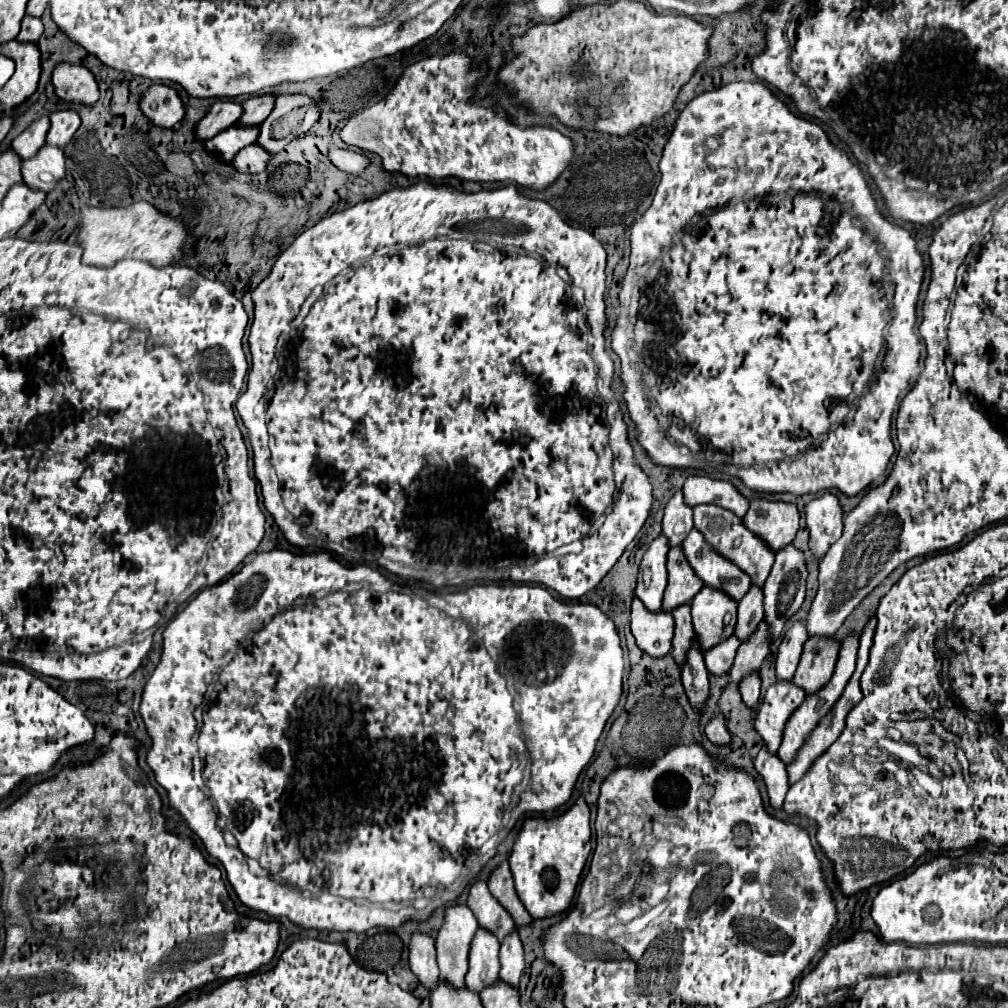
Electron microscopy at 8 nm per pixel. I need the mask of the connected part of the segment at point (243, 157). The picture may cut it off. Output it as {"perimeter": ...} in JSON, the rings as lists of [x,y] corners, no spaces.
{"perimeter":[[[252,143],[244,149],[240,149],[232,161],[232,165],[238,169],[238,171],[250,171],[250,173],[260,173],[264,171],[266,163],[270,161],[270,153],[258,145],[258,143]]]}

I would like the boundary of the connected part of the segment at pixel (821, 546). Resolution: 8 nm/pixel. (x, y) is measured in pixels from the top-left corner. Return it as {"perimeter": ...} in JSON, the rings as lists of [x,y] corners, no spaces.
{"perimeter":[[[824,493],[806,505],[806,523],[810,529],[810,549],[824,557],[828,547],[842,535],[844,511],[836,495]]]}

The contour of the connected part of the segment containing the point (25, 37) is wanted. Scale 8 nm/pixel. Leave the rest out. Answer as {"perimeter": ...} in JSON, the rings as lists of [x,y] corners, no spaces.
{"perimeter":[[[24,15],[22,19],[22,29],[20,29],[20,41],[38,41],[40,35],[44,31],[44,25],[38,17],[32,17],[32,15]]]}

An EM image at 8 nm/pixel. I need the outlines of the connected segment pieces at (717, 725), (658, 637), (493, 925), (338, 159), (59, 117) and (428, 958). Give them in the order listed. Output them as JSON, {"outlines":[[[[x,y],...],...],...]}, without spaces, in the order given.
{"outlines":[[[[716,713],[710,723],[706,725],[706,735],[712,743],[718,743],[718,745],[728,745],[730,743],[730,731],[726,727],[726,715],[722,713]]],[[[634,597],[632,599],[632,635],[636,639],[636,645],[652,655],[652,657],[664,657],[672,649],[672,631],[674,631],[674,619],[668,611],[650,611],[644,607],[644,603]]],[[[478,879],[470,885],[466,905],[472,909],[478,923],[482,927],[488,927],[498,939],[504,939],[504,935],[508,935],[508,931],[512,931],[512,927],[514,927],[512,915],[500,903],[496,903],[496,899],[490,895],[486,881]]],[[[334,147],[334,165],[336,165],[340,171],[344,171],[344,173],[360,175],[360,173],[370,165],[370,159],[364,157],[362,153]]],[[[62,109],[62,111],[54,111],[50,113],[50,131],[48,131],[48,143],[64,147],[72,135],[76,133],[76,129],[80,127],[80,115],[74,109]]],[[[414,933],[410,937],[410,969],[418,979],[424,983],[424,987],[434,987],[438,981],[438,965],[436,965],[436,951],[434,951],[434,939],[426,933]]]]}

